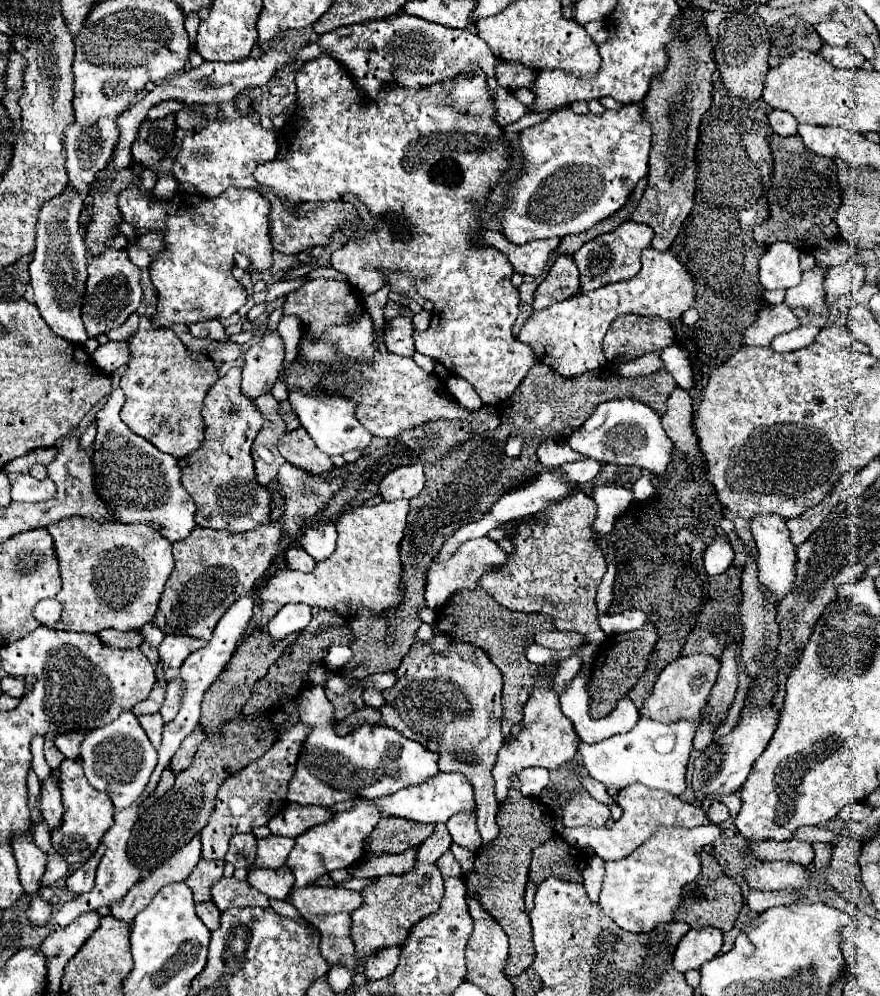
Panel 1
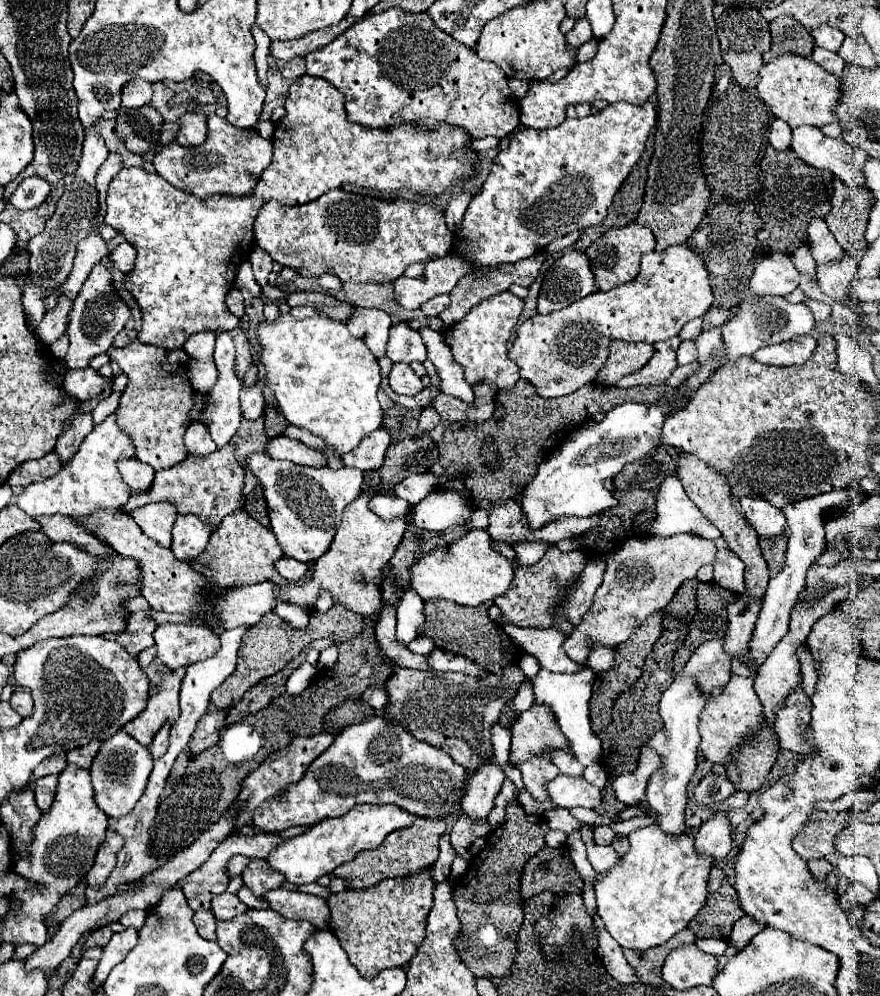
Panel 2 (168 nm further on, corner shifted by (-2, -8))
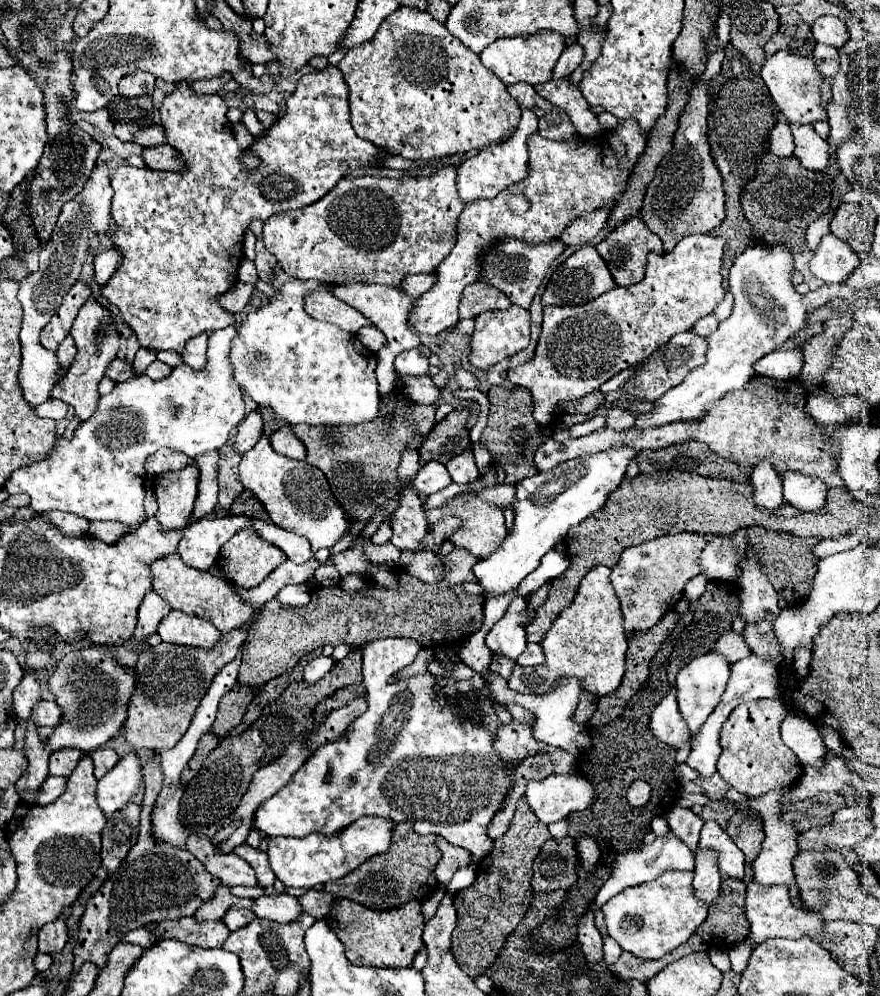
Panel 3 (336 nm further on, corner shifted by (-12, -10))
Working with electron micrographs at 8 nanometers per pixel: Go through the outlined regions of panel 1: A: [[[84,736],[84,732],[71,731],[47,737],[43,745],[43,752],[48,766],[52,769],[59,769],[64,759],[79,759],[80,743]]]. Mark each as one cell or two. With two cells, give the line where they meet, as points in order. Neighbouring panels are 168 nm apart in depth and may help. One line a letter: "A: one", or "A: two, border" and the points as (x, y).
A: two, border (50, 737), (51, 742), (65, 758)

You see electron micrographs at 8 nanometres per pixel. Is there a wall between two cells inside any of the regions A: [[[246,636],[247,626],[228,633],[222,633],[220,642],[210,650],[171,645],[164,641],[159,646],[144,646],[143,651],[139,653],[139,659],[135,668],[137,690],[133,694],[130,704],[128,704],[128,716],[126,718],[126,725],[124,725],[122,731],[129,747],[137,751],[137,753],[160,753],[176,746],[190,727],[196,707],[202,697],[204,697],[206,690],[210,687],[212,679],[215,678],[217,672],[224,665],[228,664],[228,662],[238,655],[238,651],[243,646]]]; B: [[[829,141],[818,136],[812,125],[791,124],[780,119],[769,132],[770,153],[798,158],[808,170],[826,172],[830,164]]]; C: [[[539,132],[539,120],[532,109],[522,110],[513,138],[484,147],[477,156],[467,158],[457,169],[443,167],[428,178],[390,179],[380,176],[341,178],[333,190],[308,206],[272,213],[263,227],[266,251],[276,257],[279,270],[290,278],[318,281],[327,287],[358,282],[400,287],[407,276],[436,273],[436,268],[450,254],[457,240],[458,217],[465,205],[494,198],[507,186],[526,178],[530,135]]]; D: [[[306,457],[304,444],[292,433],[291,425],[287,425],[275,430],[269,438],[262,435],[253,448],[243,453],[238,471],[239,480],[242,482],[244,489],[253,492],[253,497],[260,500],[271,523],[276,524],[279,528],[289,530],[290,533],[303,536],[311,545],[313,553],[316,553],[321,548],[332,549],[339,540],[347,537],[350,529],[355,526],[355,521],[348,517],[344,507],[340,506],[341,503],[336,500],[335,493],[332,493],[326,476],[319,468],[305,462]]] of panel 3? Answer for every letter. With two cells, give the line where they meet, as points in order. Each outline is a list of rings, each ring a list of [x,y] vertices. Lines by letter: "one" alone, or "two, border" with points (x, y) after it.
A: one
B: two, border (791, 124), (790, 129), (794, 144), (793, 154)
C: two, border (457, 169), (454, 180), (455, 188), (459, 199), (464, 205)
D: two, border (269, 438), (271, 447), (278, 453), (292, 459), (304, 461)

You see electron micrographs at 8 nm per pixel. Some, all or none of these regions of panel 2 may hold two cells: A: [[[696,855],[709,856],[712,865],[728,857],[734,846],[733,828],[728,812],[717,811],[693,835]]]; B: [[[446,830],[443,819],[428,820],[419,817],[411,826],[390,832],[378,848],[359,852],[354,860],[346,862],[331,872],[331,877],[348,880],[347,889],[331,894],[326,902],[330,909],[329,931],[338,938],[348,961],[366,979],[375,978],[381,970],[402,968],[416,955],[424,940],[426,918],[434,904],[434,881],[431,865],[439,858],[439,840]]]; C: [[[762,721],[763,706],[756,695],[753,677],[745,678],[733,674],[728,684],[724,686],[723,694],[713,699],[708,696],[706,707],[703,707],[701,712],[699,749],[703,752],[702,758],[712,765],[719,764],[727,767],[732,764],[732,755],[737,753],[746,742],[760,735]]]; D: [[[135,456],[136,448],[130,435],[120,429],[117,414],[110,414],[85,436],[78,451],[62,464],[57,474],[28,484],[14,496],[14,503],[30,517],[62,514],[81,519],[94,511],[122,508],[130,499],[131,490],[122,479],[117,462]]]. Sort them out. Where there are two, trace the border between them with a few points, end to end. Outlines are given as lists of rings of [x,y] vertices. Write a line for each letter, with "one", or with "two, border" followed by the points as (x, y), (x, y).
A: one
B: two, border (430, 867), (406, 877), (384, 878), (370, 887), (347, 889)
C: one
D: one

